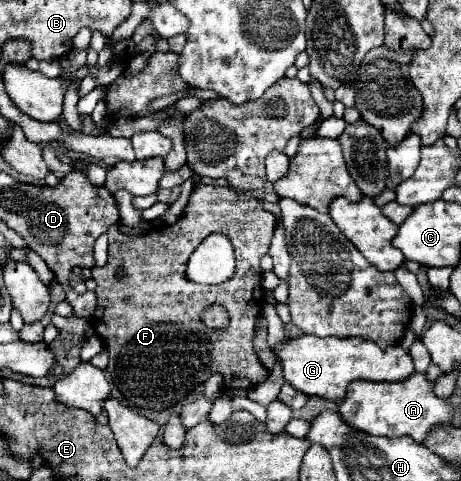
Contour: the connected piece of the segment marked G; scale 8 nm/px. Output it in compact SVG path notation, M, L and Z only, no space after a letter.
M301 335L285 339L273 347L273 353L279 357L285 381L291 383L305 395L321 395L331 401L345 399L347 385L355 379L369 381L401 381L413 373L413 361L409 353L401 347L389 347L383 351L379 345L361 339L361 337L315 337Z

